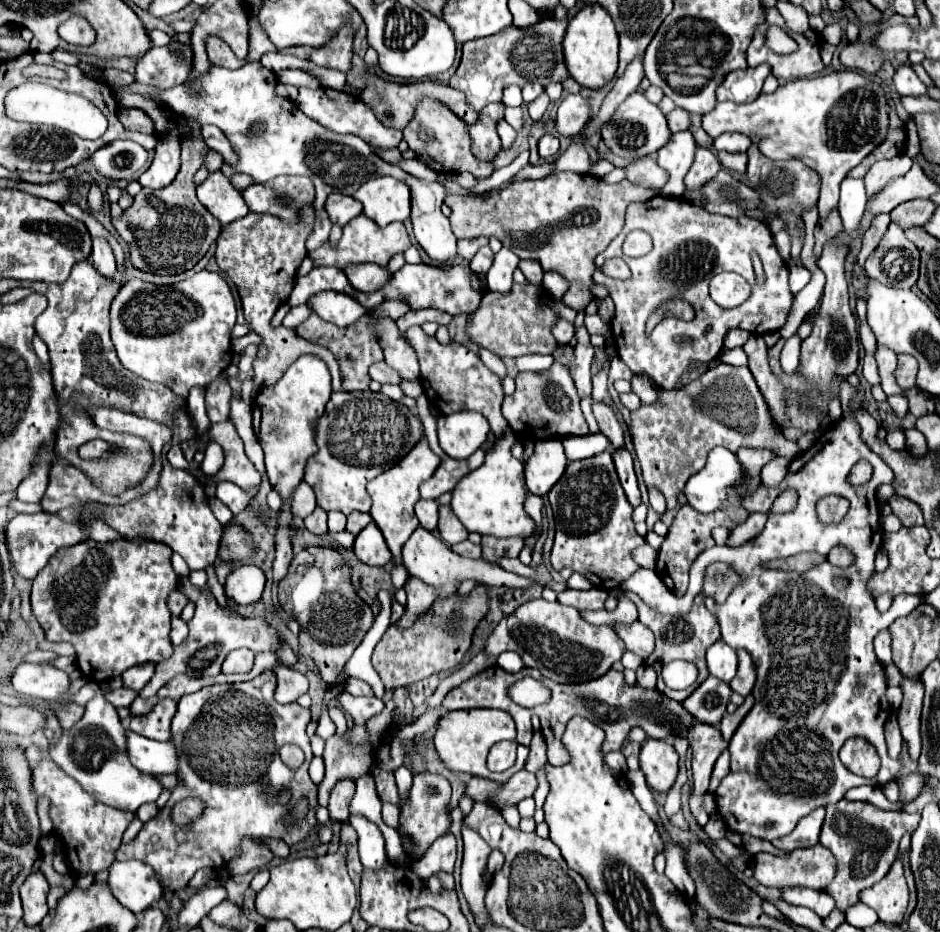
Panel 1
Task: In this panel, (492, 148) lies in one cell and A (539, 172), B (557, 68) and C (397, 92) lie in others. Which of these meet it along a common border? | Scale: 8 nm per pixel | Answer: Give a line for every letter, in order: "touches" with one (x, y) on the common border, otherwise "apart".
A: apart
B: touches (490, 103)
C: touches (476, 120)

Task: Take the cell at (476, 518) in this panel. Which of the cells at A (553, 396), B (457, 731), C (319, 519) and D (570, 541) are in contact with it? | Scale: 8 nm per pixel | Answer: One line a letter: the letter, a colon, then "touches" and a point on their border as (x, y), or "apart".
A: touches (513, 431)
B: apart
C: apart
D: apart

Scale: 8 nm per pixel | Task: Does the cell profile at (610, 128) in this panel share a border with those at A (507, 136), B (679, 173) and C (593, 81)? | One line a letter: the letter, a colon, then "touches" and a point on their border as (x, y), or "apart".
A: apart
B: touches (663, 145)
C: apart

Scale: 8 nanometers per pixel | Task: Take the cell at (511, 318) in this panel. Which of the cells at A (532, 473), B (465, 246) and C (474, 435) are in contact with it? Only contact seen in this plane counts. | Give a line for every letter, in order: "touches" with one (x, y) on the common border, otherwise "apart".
A: apart
B: apart
C: apart

